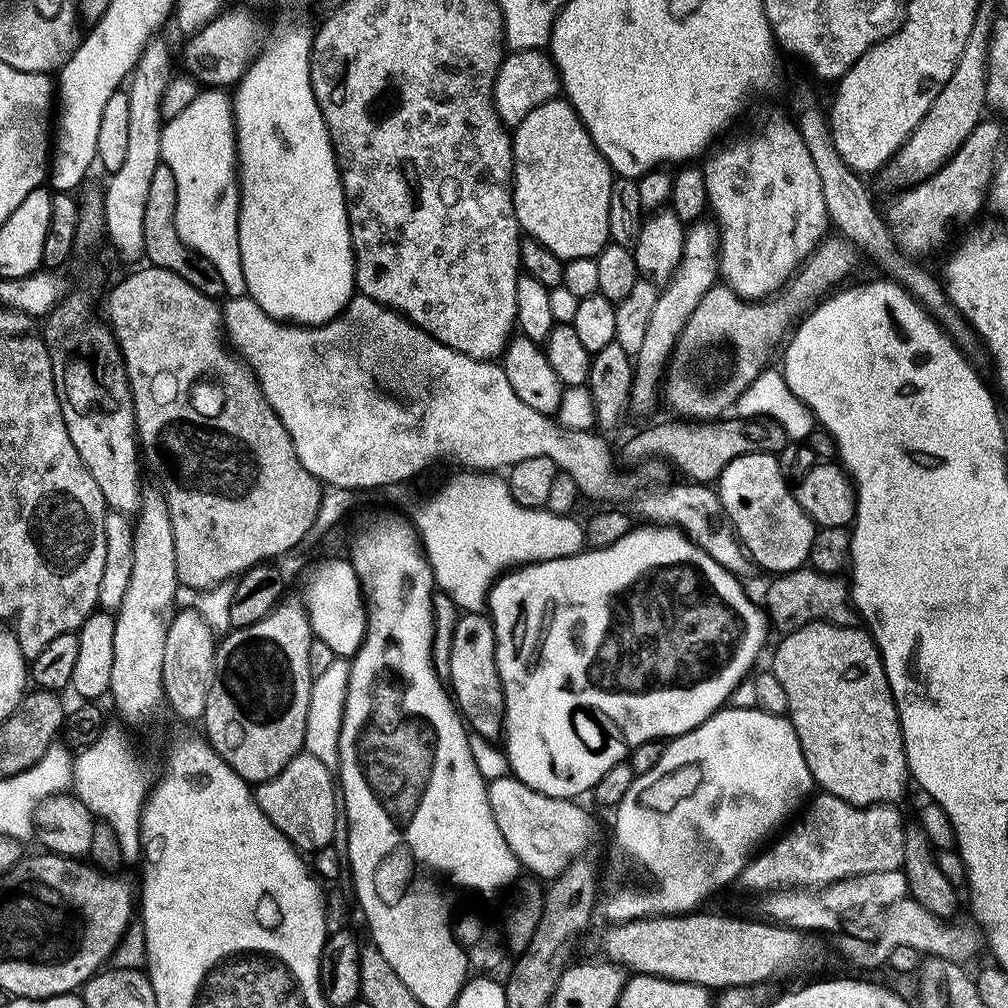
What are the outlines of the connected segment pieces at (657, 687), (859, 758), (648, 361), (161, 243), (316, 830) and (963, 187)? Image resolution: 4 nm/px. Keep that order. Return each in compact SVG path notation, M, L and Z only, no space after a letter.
M639 526L633 527L632 530L622 538L619 538L612 545L605 548L594 548L579 552L576 556L567 556L566 558L558 558L556 560L543 560L540 564L525 564L517 567L515 570L509 571L500 577L492 586L489 597L490 619L494 630L496 631L496 661L498 662L498 674L502 682L502 690L504 691L504 731L502 733L502 751L508 757L508 766L511 775L521 780L526 786L530 786L530 790L546 794L550 798L562 798L570 800L580 798L583 792L591 793L595 789L597 782L602 778L602 774L606 774L606 770L610 770L610 766L625 763L626 757L629 755L630 749L638 747L639 744L646 743L648 740L663 741L665 738L681 736L683 732L689 732L691 728L696 728L702 722L710 719L714 713L719 712L731 701L732 692L738 685L757 667L756 659L760 656L760 651L764 648L764 643L768 640L768 632L770 633L770 621L766 615L765 609L755 604L748 597L748 592L743 588L741 577L735 576L733 572L728 572L714 560L706 552L702 550L695 541L691 540L686 533L681 532L679 528L671 526Z
M827 619L804 625L780 640L770 671L786 689L787 719L792 721L794 734L798 734L802 758L810 766L813 785L820 792L828 792L859 808L868 808L871 804L895 805L900 802L896 800L903 798L908 784L910 788L902 726L878 646L860 628L831 624Z
M697 222L684 233L684 257L672 279L659 289L660 297L650 313L642 346L634 354L634 369L629 407L638 414L648 413L660 400L662 381L666 376L668 357L682 334L684 324L690 322L690 314L698 310L698 302L718 280L718 229L715 223Z
M163 162L154 170L150 178L150 190L146 194L146 218L142 218L142 238L144 239L144 256L147 263L153 268L162 270L174 270L178 278L186 278L190 286L202 290L202 294L213 298L220 298L225 295L222 274L214 270L214 262L202 258L182 238L178 238L176 229L176 207L178 206L178 185L174 183L174 174L170 166Z
M301 751L274 778L257 783L254 795L262 814L266 814L301 853L315 854L333 843L338 819L338 784L333 769L322 766L308 751Z
M988 118L981 120L962 147L939 171L917 181L910 186L912 188L898 193L889 202L886 221L902 253L912 258L922 257L922 254L941 244L946 234L946 223L958 216L968 218L984 204L984 197L992 180L1001 134L998 123Z

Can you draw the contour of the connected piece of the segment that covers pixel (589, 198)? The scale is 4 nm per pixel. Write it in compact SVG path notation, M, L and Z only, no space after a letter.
M567 99L547 100L542 106L530 110L530 114L526 114L526 118L522 118L522 122L515 125L514 135L512 136L512 159L514 161L512 165L512 201L521 229L531 239L542 242L542 246L546 246L546 250L550 250L550 254L558 254L558 258L565 262L574 258L595 258L599 256L600 251L610 242L608 239L608 231L610 230L610 186L614 179L614 173L612 167L606 162L606 158L594 146L590 134L584 129L579 114L576 113L576 109L568 103Z

